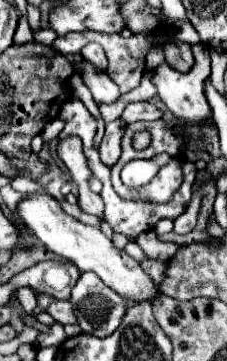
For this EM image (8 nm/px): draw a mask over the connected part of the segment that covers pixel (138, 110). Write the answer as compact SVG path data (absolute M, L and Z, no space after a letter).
M133 102L125 107L121 119L129 124L137 121L158 120L162 115L161 110L149 102Z

